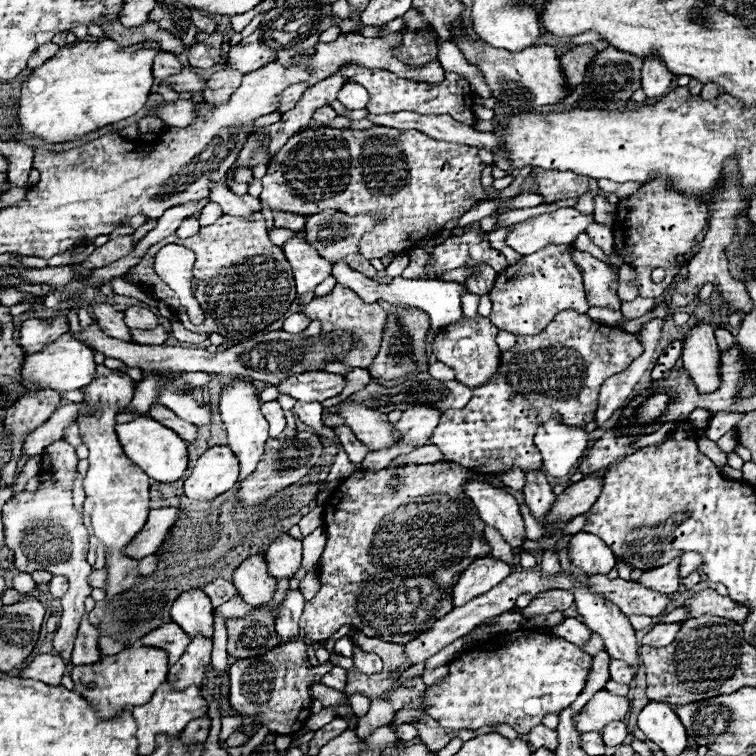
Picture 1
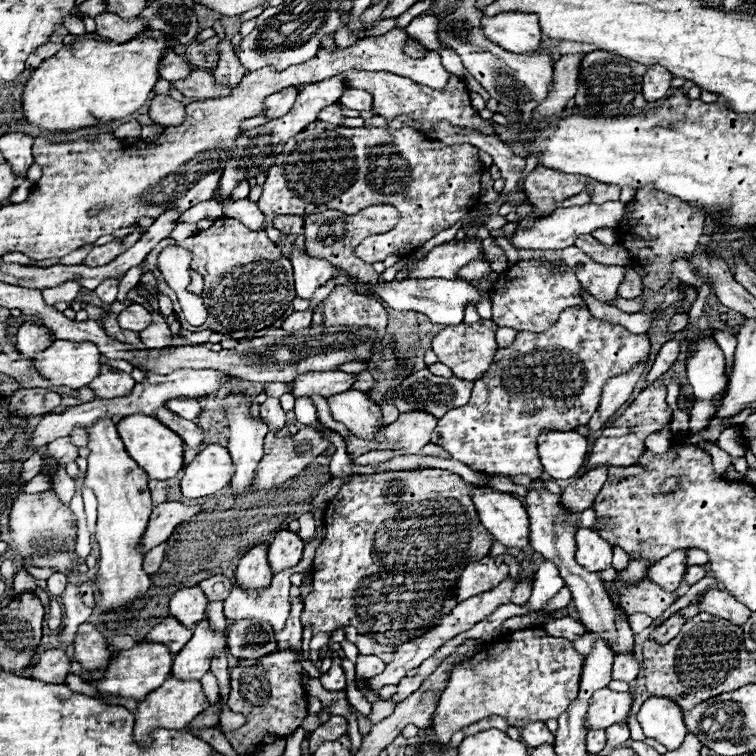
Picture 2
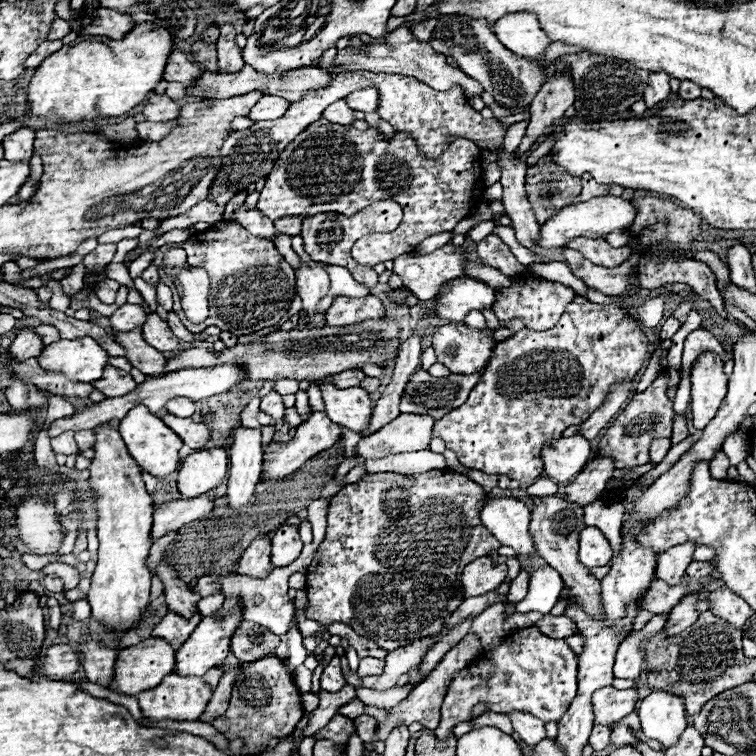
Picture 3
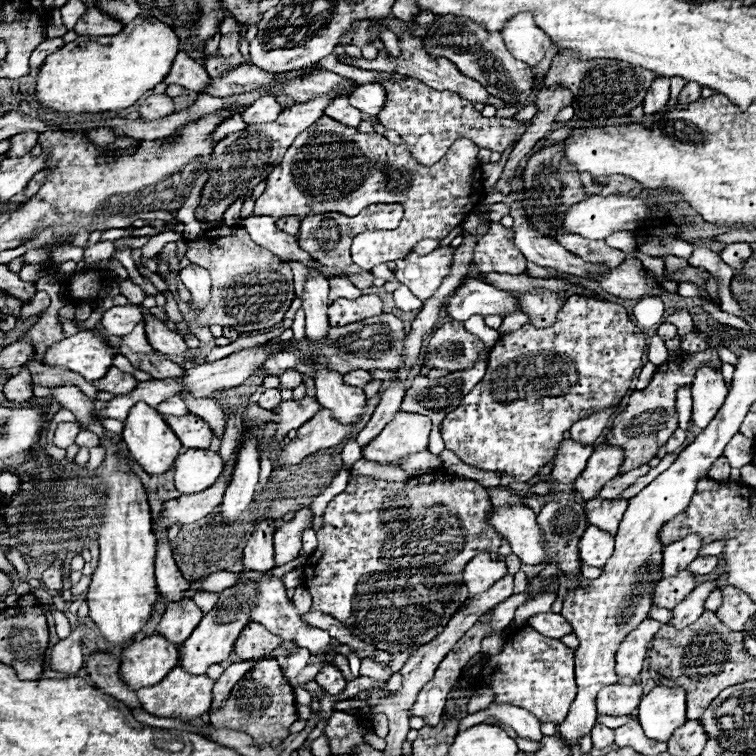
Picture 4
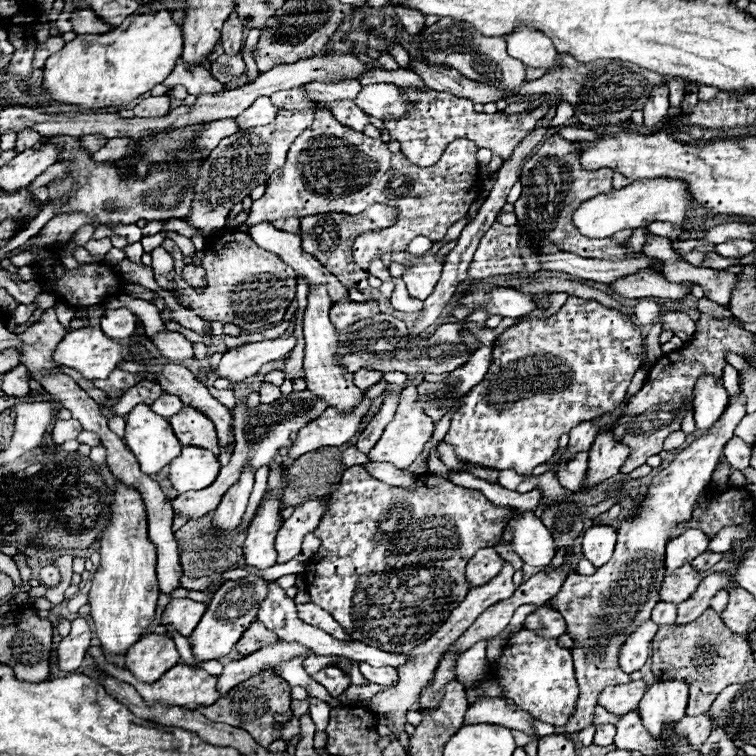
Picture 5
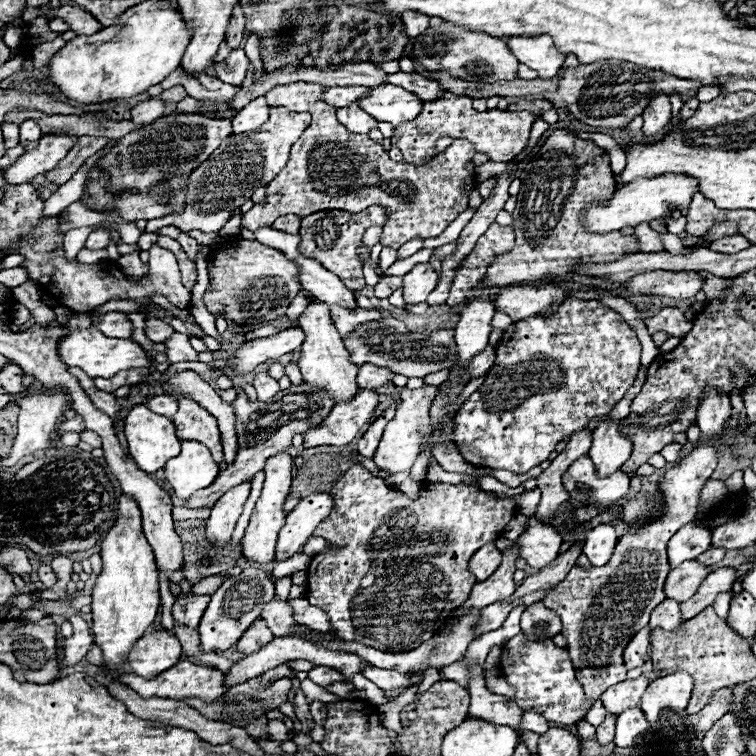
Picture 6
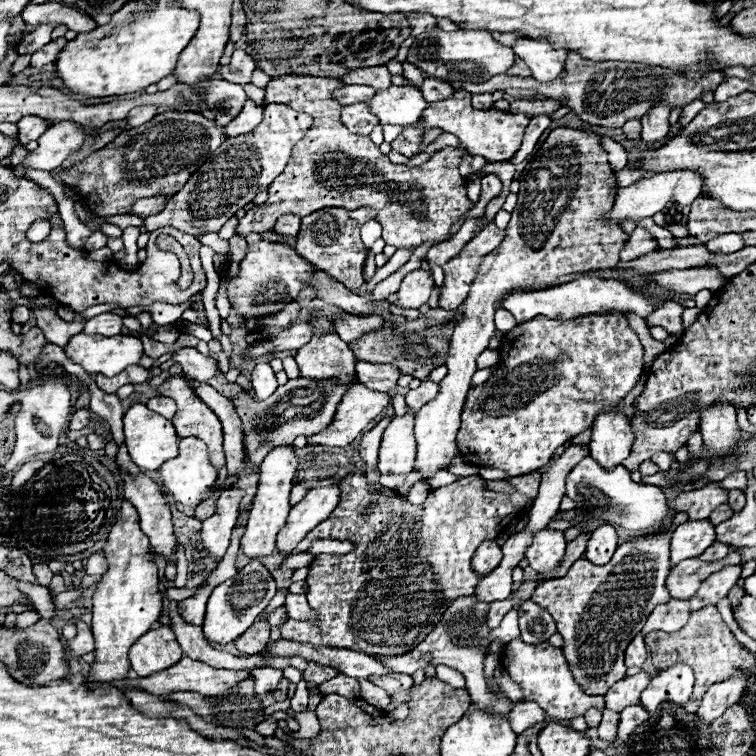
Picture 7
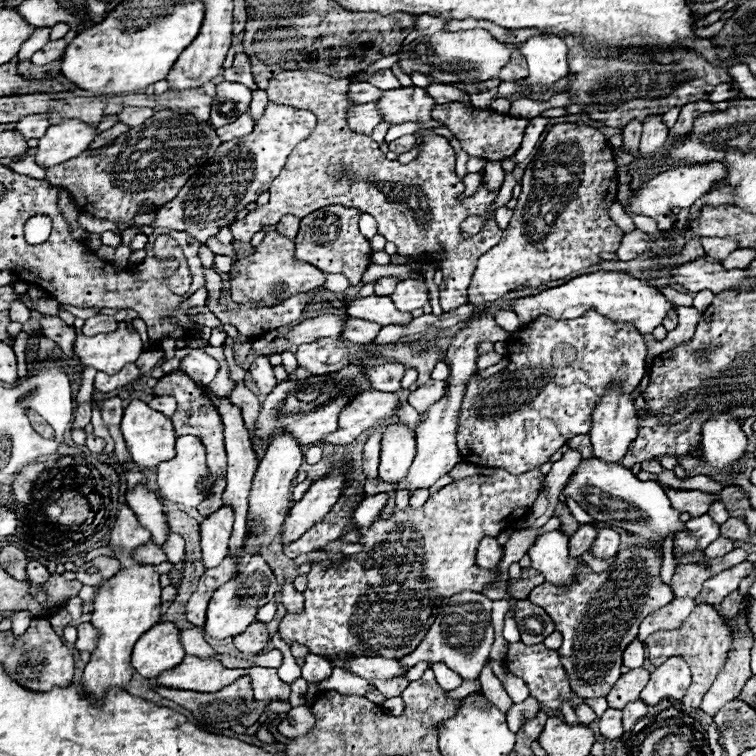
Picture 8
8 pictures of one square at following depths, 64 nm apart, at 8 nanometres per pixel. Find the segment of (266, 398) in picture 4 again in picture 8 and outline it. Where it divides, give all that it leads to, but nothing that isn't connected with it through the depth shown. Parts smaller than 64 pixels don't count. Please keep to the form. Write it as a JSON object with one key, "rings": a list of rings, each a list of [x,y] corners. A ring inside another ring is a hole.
{"rings":[[[258,356],[258,358],[252,362],[252,366],[250,366],[250,376],[252,376],[254,384],[258,386],[260,396],[270,394],[272,388],[278,384],[276,378],[274,378],[274,370],[272,370],[268,358],[264,358],[264,356]]]}

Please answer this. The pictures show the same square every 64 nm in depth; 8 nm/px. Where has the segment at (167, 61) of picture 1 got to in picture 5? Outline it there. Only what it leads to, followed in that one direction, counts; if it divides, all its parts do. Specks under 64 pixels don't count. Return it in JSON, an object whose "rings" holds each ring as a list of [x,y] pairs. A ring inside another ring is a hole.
{"rings":[[[182,58],[176,62],[172,74],[162,82],[164,86],[186,86],[190,94],[218,94],[222,92],[222,84],[210,76],[210,72],[204,66],[192,66],[186,64]]]}

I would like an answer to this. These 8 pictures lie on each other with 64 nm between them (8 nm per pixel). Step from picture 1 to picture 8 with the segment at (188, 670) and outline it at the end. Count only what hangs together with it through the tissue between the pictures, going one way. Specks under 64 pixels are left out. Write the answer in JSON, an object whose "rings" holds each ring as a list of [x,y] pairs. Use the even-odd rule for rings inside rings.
{"rings":[[[259,553],[252,555],[250,564],[246,564],[236,578],[228,580],[226,584],[222,584],[210,598],[208,604],[208,614],[206,614],[206,624],[204,630],[208,636],[224,640],[224,638],[234,638],[238,634],[242,634],[256,618],[258,610],[268,604],[274,594],[278,590],[278,582],[272,574],[272,570],[268,568],[268,564]]]}

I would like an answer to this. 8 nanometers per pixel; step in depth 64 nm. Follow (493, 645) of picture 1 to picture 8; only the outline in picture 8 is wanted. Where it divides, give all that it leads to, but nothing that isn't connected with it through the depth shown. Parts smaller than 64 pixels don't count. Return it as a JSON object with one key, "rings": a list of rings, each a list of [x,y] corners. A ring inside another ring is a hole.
{"rings":[[[522,642],[510,644],[504,662],[506,662],[508,672],[514,674],[514,676],[518,676],[518,678],[522,678],[524,684],[530,688],[530,696],[534,696],[542,704],[542,710],[548,712],[548,714],[552,714],[552,716],[560,716],[560,712],[562,712],[560,706],[564,702],[568,702],[574,710],[576,710],[578,704],[588,704],[598,716],[602,716],[606,712],[606,708],[608,708],[606,698],[590,698],[590,700],[586,700],[586,698],[576,696],[576,692],[572,692],[572,688],[568,684],[566,670],[560,664],[560,654],[556,650],[546,648],[544,644],[538,644],[538,646],[526,646]]]}

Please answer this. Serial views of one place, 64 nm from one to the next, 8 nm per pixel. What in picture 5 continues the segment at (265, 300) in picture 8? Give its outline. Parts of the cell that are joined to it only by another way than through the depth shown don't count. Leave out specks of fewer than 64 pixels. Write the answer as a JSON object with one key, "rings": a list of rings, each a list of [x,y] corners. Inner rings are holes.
{"rings":[[[216,230],[208,234],[202,252],[202,266],[208,276],[208,288],[200,296],[186,298],[184,308],[194,310],[208,322],[236,324],[242,330],[256,330],[266,324],[278,324],[296,294],[296,272],[272,252],[258,248],[252,238],[240,230]]]}

